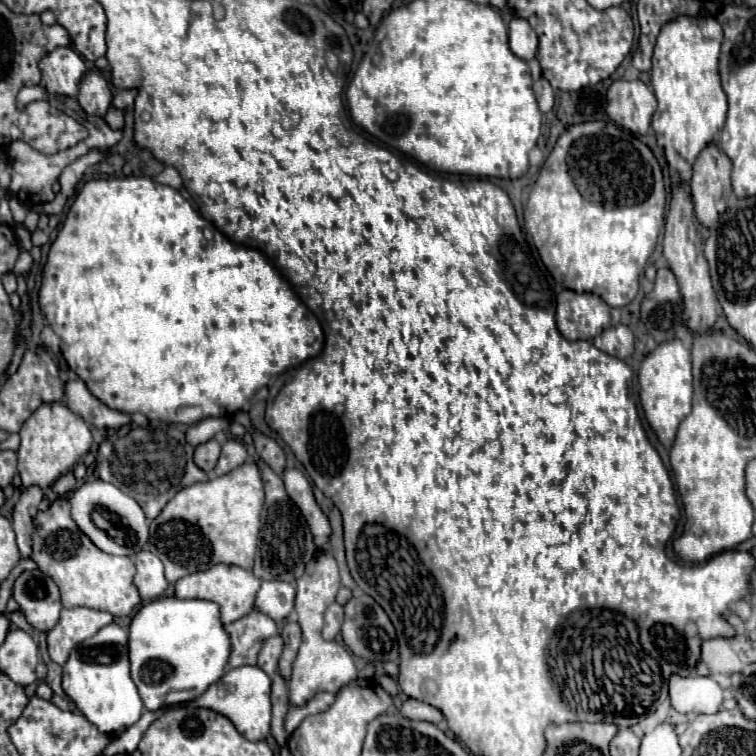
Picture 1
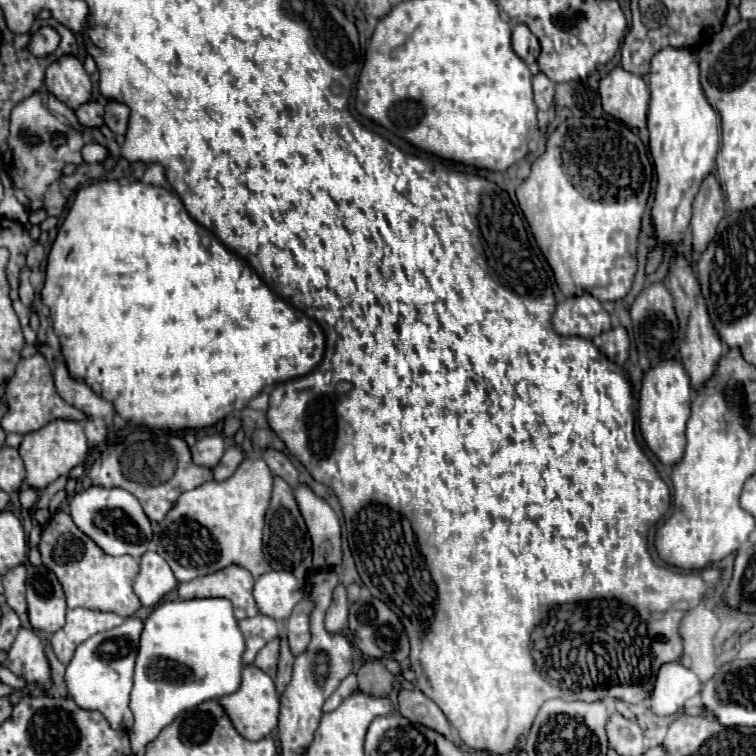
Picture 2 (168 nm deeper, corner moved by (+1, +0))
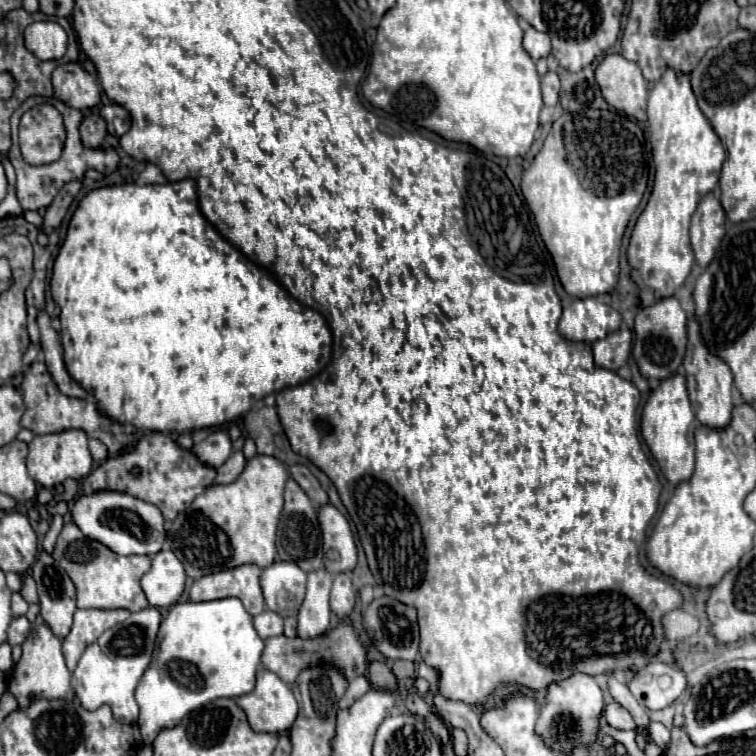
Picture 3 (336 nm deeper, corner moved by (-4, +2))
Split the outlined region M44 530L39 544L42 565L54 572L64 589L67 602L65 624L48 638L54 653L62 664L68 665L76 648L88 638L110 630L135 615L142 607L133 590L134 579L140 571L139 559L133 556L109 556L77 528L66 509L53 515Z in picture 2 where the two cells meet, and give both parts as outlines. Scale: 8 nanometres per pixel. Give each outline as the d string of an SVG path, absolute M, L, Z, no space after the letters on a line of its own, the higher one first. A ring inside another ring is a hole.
M66 509L57 511L42 529L44 532L39 544L42 565L54 572L60 581L67 609L82 607L129 618L142 607L133 590L134 579L140 571L139 559L105 554L89 536L77 528Z
M88 608L67 609L65 624L48 638L54 653L62 664L68 665L76 648L88 638L110 630L124 622L123 616L111 612L99 612Z

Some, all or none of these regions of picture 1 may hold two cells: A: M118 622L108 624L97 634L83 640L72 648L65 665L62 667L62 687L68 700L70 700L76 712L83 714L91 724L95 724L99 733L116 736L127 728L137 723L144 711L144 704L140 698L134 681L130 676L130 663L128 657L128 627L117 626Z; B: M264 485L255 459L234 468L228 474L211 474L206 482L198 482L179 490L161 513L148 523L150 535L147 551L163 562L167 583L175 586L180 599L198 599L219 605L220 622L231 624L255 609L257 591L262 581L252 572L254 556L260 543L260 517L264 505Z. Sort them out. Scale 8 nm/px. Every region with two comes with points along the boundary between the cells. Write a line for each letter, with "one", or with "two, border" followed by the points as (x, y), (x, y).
A: one
B: two, border (251, 571), (239, 565), (216, 563), (212, 567), (184, 575), (173, 584)

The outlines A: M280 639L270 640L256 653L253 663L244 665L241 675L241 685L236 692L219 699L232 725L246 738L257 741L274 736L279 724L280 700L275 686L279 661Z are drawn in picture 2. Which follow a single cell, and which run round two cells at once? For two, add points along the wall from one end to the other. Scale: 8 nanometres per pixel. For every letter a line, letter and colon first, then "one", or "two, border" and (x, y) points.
A: two, border (252, 664), (263, 671), (274, 679)

